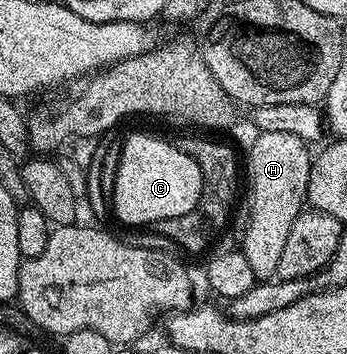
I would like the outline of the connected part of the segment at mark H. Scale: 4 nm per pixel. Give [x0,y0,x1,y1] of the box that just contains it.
[239,132,314,280]

